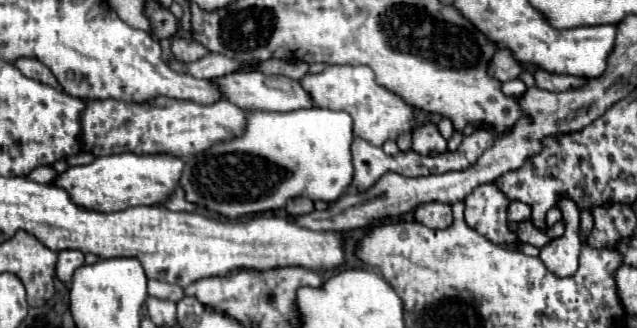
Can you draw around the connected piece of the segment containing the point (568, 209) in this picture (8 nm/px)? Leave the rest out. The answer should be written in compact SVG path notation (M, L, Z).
M560 195L558 199L560 211L566 221L566 233L548 245L542 247L540 259L542 263L558 277L572 277L578 269L578 255L580 255L580 237L578 237L578 223L580 223L580 209L578 205L566 197Z

